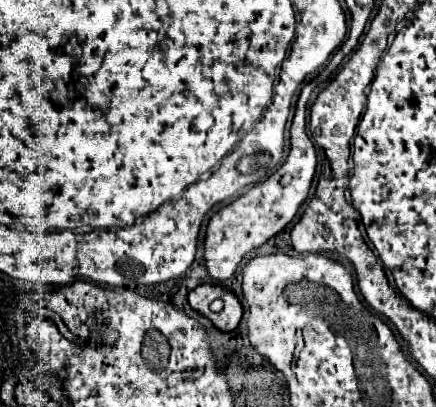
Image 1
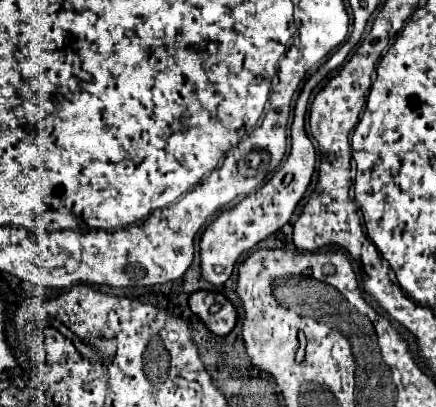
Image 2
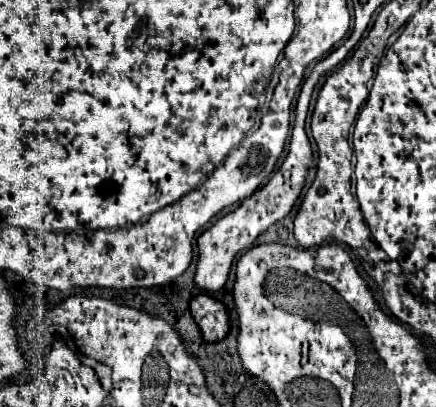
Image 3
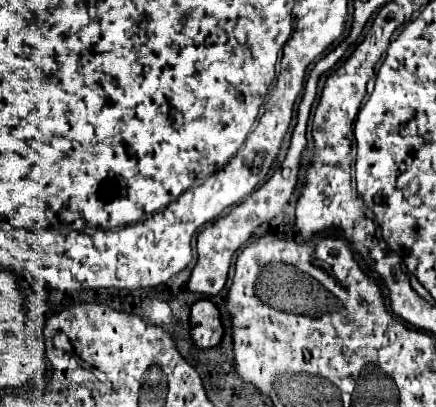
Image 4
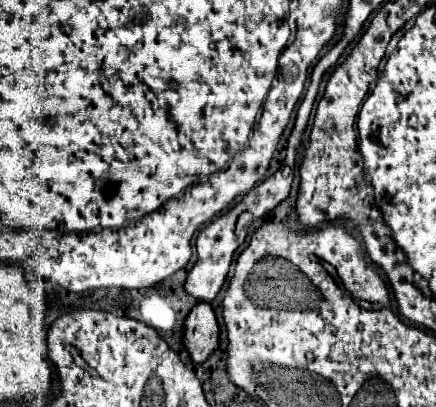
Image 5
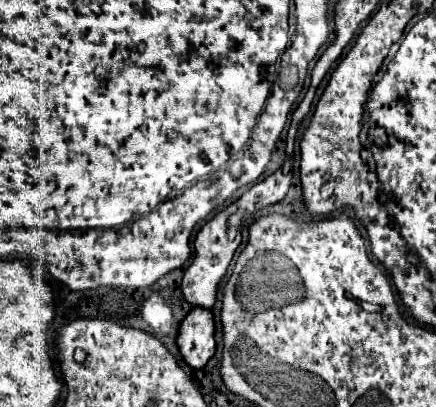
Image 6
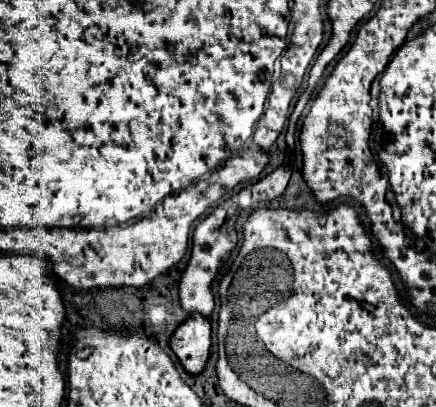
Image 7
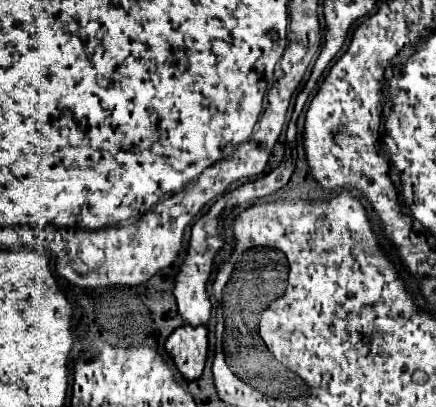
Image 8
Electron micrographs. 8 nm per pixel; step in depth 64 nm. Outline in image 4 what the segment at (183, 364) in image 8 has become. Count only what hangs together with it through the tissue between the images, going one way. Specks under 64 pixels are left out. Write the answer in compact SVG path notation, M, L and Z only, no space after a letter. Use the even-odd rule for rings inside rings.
M198 300L190 312L190 338L196 348L208 350L220 344L222 340L222 322L220 312L210 300Z

